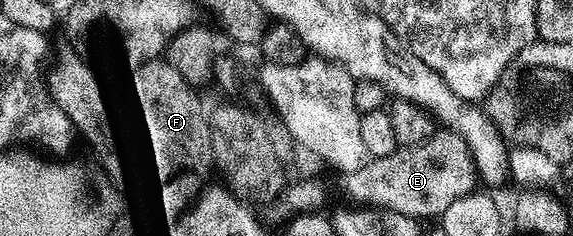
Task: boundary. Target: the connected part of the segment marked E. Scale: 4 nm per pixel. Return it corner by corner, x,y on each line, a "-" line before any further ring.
448,131
436,132
420,145
402,146
393,155
368,160
348,181
351,182
347,189
359,200
356,202
416,219
438,218
449,203
477,189
477,174
470,149
461,135

